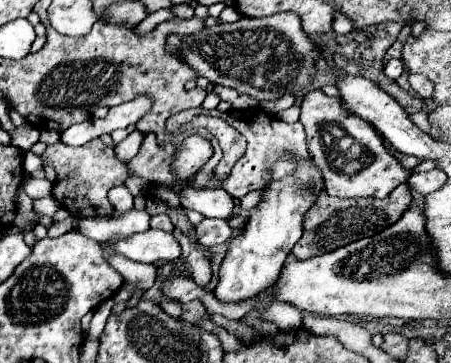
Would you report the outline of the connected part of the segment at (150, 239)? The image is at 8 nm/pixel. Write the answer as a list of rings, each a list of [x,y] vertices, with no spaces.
[[[146,230],[142,234],[134,234],[124,240],[110,240],[102,244],[102,248],[110,248],[134,262],[154,264],[156,260],[174,262],[180,258],[180,244],[174,234],[164,230]]]

